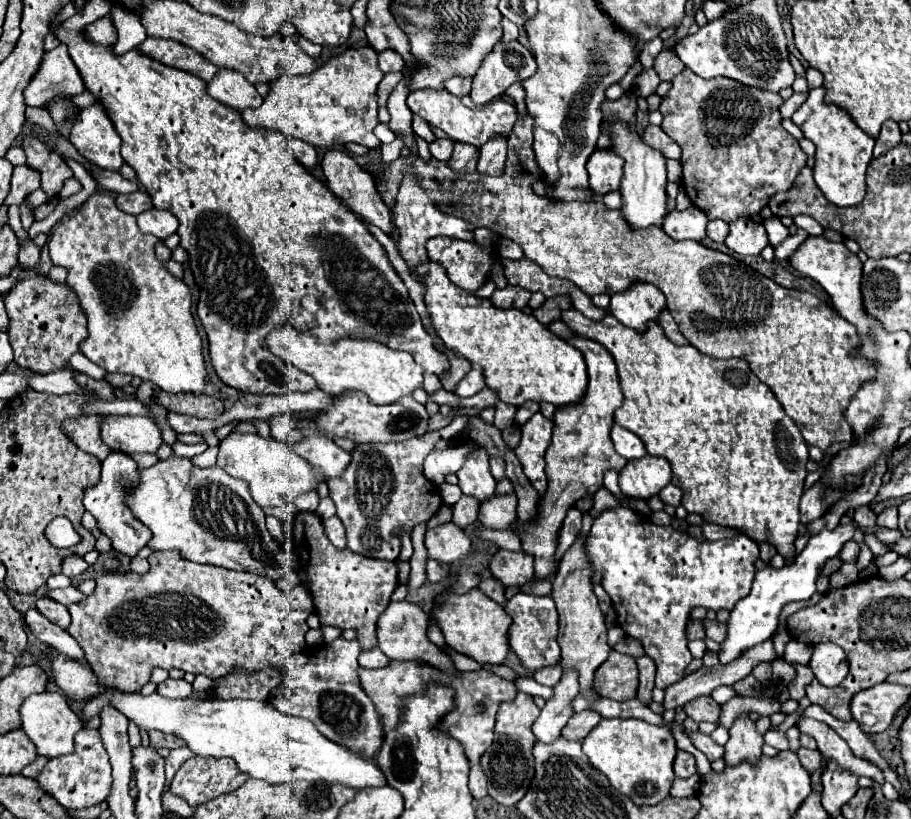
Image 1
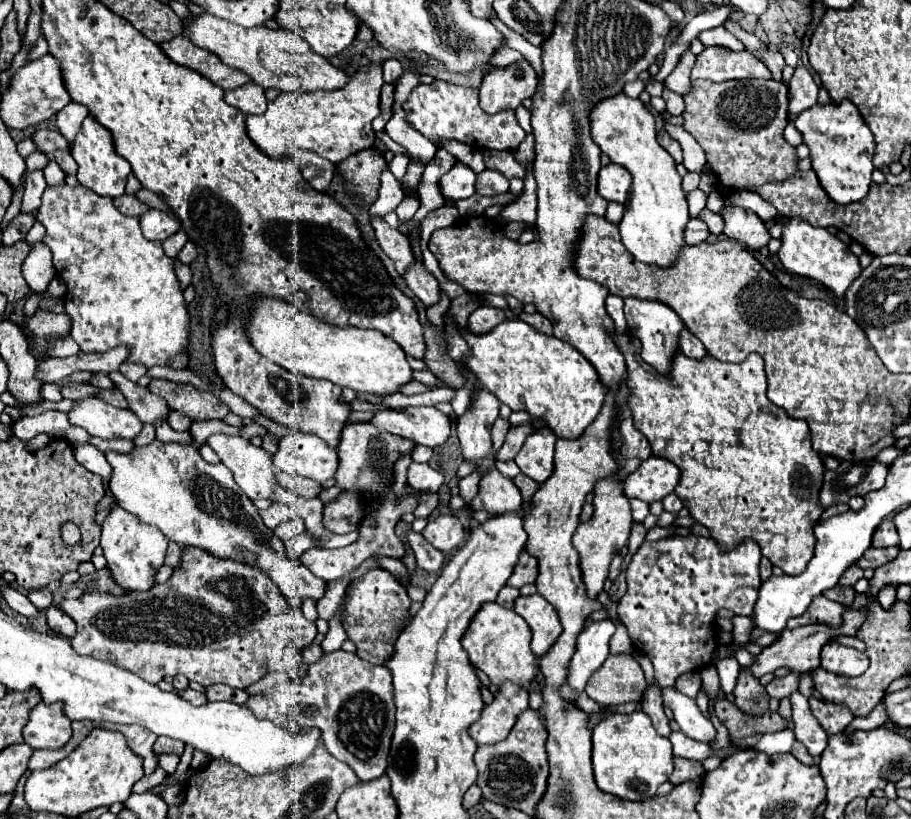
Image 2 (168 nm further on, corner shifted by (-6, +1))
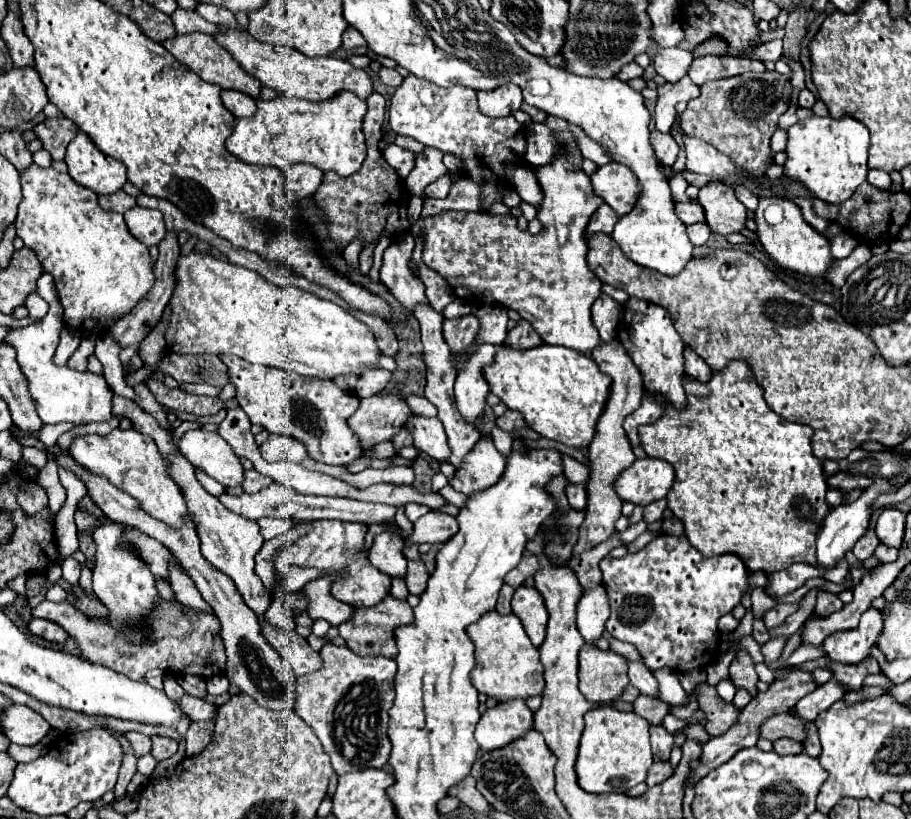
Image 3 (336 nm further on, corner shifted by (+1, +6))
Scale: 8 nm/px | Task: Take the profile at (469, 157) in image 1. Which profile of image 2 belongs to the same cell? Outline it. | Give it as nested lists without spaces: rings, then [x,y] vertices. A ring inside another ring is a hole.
[[[457,163],[451,171],[447,171],[441,179],[441,193],[445,199],[451,199],[451,201],[459,201],[459,199],[465,199],[465,197],[471,197],[475,193],[475,173]]]

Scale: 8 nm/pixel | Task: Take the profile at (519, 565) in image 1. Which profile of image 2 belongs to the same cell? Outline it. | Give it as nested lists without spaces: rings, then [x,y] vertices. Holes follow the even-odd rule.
[[[523,551],[523,555],[519,557],[519,567],[515,567],[507,585],[519,589],[527,583],[535,583],[535,579],[537,579],[537,559],[531,557],[527,551]]]

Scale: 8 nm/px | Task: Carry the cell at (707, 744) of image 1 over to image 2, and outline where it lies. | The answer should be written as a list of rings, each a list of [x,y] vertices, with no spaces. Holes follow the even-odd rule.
[[[659,687],[659,693],[663,699],[663,707],[669,707],[673,711],[675,721],[679,723],[685,735],[689,735],[691,739],[703,741],[703,743],[713,741],[717,731],[713,723],[701,715],[701,711],[695,705],[695,699],[683,695],[681,691],[673,687]]]

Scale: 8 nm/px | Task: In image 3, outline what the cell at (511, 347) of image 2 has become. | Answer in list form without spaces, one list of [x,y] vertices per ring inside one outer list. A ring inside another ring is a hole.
[[[504,344],[496,350],[494,362],[484,366],[484,378],[490,392],[510,410],[520,412],[532,430],[574,448],[590,444],[612,382],[610,376],[598,370],[590,356],[554,344],[542,344],[532,350],[516,350]]]

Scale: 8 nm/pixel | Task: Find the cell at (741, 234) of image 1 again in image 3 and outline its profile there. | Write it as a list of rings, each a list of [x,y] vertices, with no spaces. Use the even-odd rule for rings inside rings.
[[[710,182],[700,190],[698,202],[706,212],[706,224],[712,232],[728,236],[746,228],[746,206],[736,198],[734,188],[722,182]]]

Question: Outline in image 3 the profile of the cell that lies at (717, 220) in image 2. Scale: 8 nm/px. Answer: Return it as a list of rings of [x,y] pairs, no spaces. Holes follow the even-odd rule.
[[[692,200],[692,202],[676,202],[676,214],[684,224],[696,224],[696,222],[704,222],[704,208]]]

